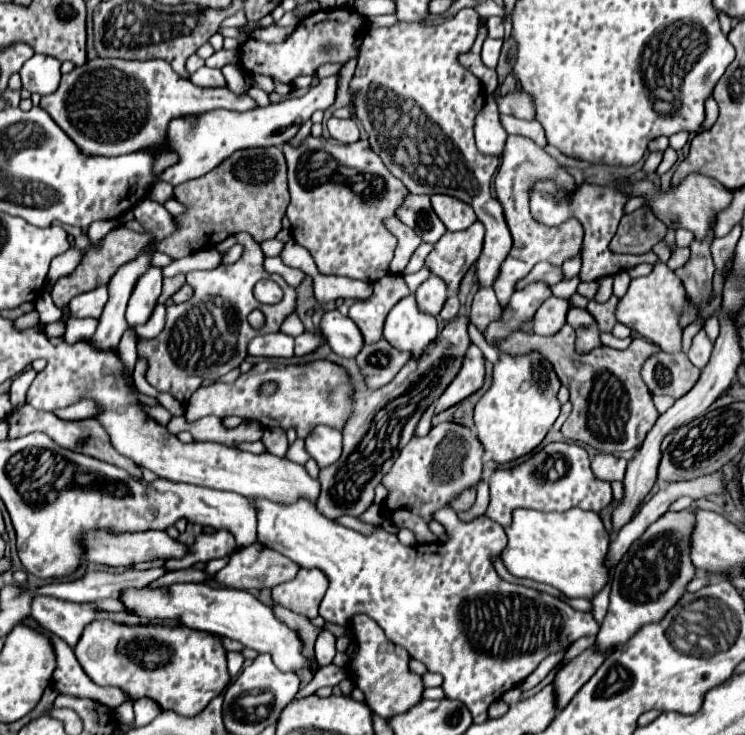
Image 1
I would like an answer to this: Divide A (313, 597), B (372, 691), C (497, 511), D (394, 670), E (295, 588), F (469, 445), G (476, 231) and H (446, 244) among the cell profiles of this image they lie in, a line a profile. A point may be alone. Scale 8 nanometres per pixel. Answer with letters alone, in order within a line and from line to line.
A E
B D
C
F
G H

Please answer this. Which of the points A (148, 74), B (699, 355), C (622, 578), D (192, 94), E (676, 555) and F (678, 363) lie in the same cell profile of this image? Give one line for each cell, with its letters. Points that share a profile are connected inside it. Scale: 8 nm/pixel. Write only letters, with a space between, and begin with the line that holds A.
A D
B
C E
F

